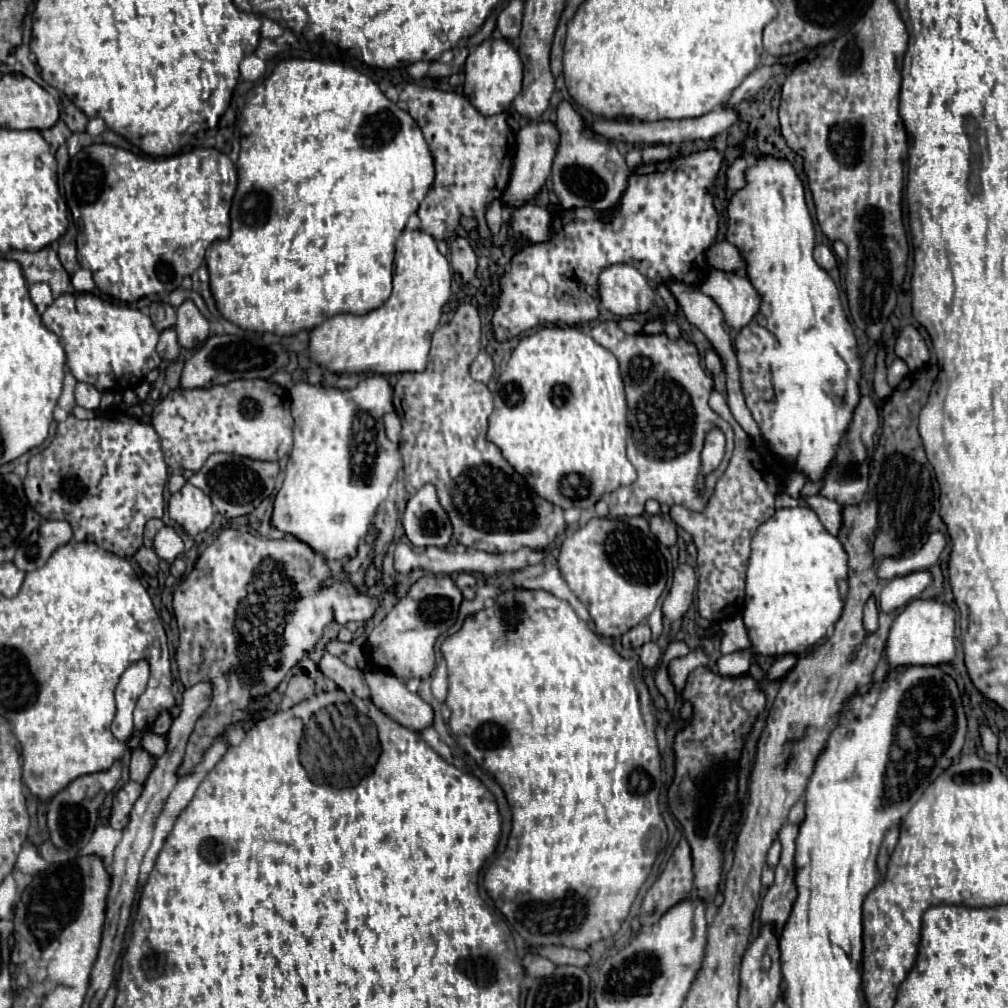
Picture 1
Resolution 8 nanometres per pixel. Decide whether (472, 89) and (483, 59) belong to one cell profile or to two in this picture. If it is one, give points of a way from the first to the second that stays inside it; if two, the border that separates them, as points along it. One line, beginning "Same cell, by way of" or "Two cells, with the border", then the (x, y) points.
Same cell, by way of (476, 74)

